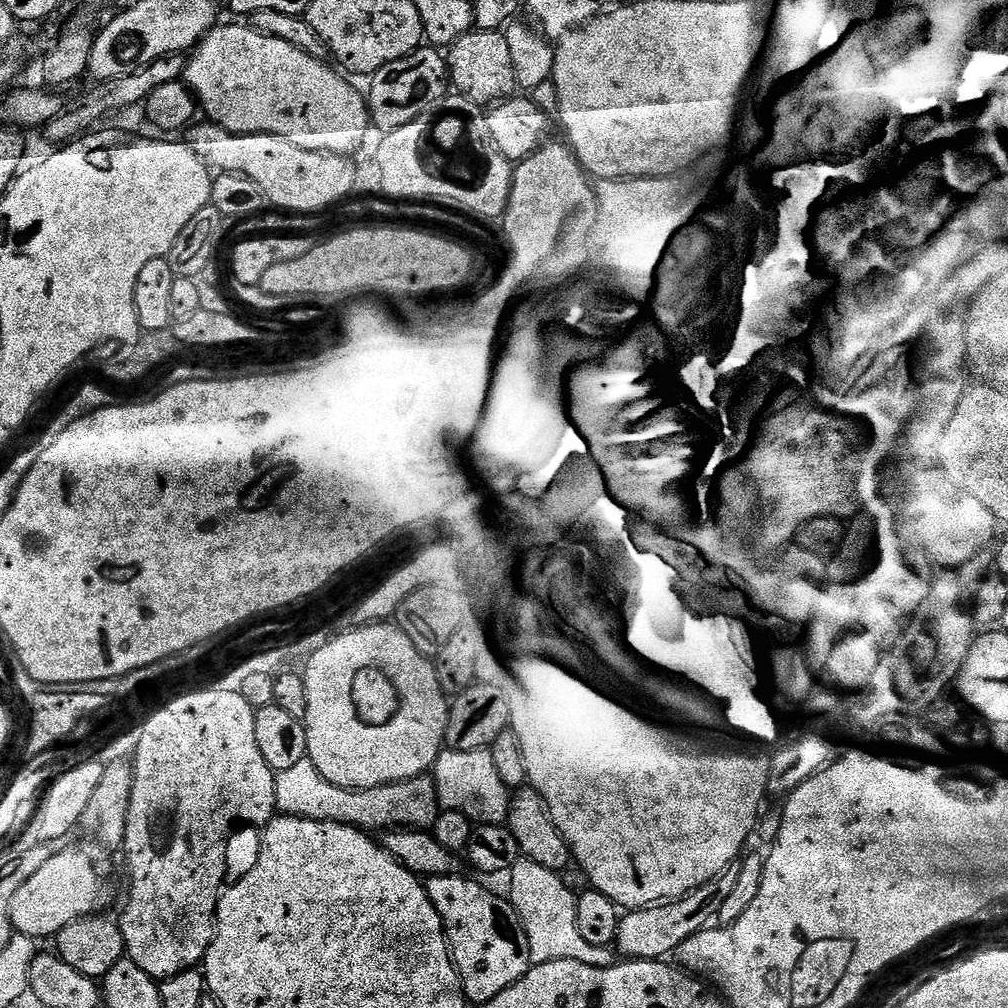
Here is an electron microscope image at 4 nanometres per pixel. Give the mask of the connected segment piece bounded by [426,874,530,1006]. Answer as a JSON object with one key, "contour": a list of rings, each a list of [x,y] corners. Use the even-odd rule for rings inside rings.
{"contour":[[[460,874],[434,876],[427,881],[428,897],[444,928],[444,938],[448,941],[448,955],[460,979],[464,998],[472,1006],[483,1006],[502,990],[514,986],[530,967],[529,957],[523,947],[516,945],[514,937],[508,933],[506,925],[500,921],[496,904],[484,893],[480,884],[463,880]]]}

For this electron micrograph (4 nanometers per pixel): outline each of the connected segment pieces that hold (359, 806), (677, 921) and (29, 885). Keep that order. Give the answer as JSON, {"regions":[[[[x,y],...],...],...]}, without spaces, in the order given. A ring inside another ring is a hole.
{"regions":[[[[307,758],[290,770],[276,773],[274,794],[277,813],[303,820],[349,824],[369,834],[385,830],[424,830],[435,824],[438,815],[436,782],[431,775],[415,776],[402,784],[378,788],[339,788],[326,782]]],[[[672,902],[667,906],[645,908],[643,912],[628,912],[619,921],[616,930],[615,951],[621,952],[628,960],[664,960],[668,955],[679,953],[687,940],[705,931],[708,923],[713,923],[718,908],[715,903],[704,904],[701,908],[683,908],[680,902]]],[[[53,851],[51,858],[21,886],[10,902],[13,929],[21,936],[55,938],[66,926],[83,916],[91,916],[100,904],[100,876],[80,852]]]]}

